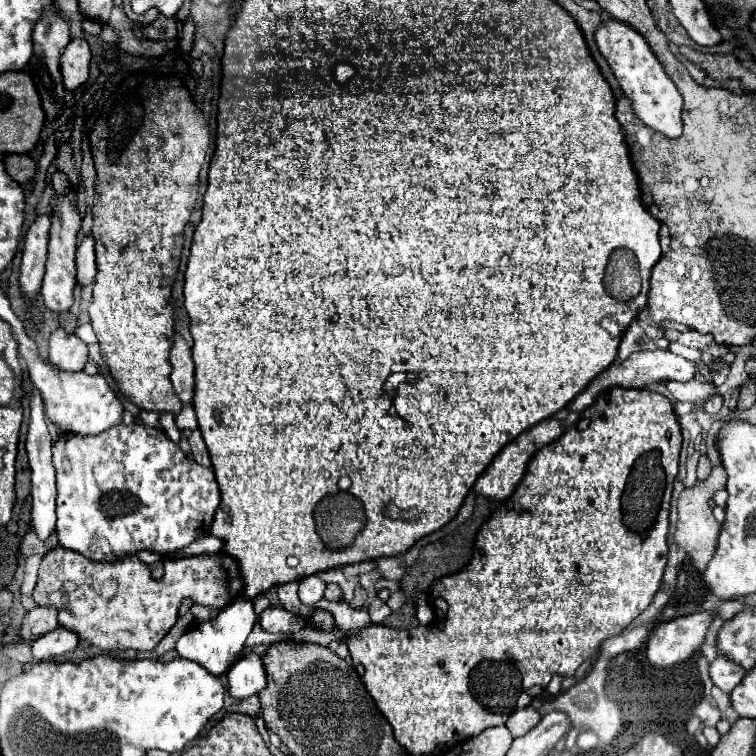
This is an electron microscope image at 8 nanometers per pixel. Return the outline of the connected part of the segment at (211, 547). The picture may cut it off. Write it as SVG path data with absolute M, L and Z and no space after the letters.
M212 534L198 538L196 542L192 542L192 546L188 546L186 550L178 550L174 558L188 558L188 556L198 556L198 554L216 554L222 548L222 540L214 538Z

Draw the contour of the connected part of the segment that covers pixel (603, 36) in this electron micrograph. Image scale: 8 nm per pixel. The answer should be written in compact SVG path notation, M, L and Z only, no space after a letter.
M604 18L604 22L600 22L600 30L596 30L594 40L600 54L612 68L624 96L630 100L636 118L642 120L644 126L660 132L666 138L680 138L682 134L680 114L684 100L680 96L680 90L664 70L662 62L656 58L650 44L644 40L644 36L622 20Z

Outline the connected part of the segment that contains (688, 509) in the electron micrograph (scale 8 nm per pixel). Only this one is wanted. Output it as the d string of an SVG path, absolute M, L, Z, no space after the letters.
M716 466L716 468L712 468L712 474L706 480L698 480L694 486L684 488L684 492L678 498L678 528L676 528L674 540L680 548L684 548L690 554L694 566L700 572L706 570L706 566L712 560L712 554L716 550L716 538L720 534L720 524L712 516L712 508L708 506L708 502L718 490L724 490L724 478L726 478L724 468Z

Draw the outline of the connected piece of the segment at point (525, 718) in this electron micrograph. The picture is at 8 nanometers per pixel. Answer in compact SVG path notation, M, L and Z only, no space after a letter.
M526 706L522 710L516 710L510 714L506 728L512 732L512 736L524 736L528 730L532 730L532 726L536 726L536 722L540 722L540 714L538 710L534 710L532 706Z

